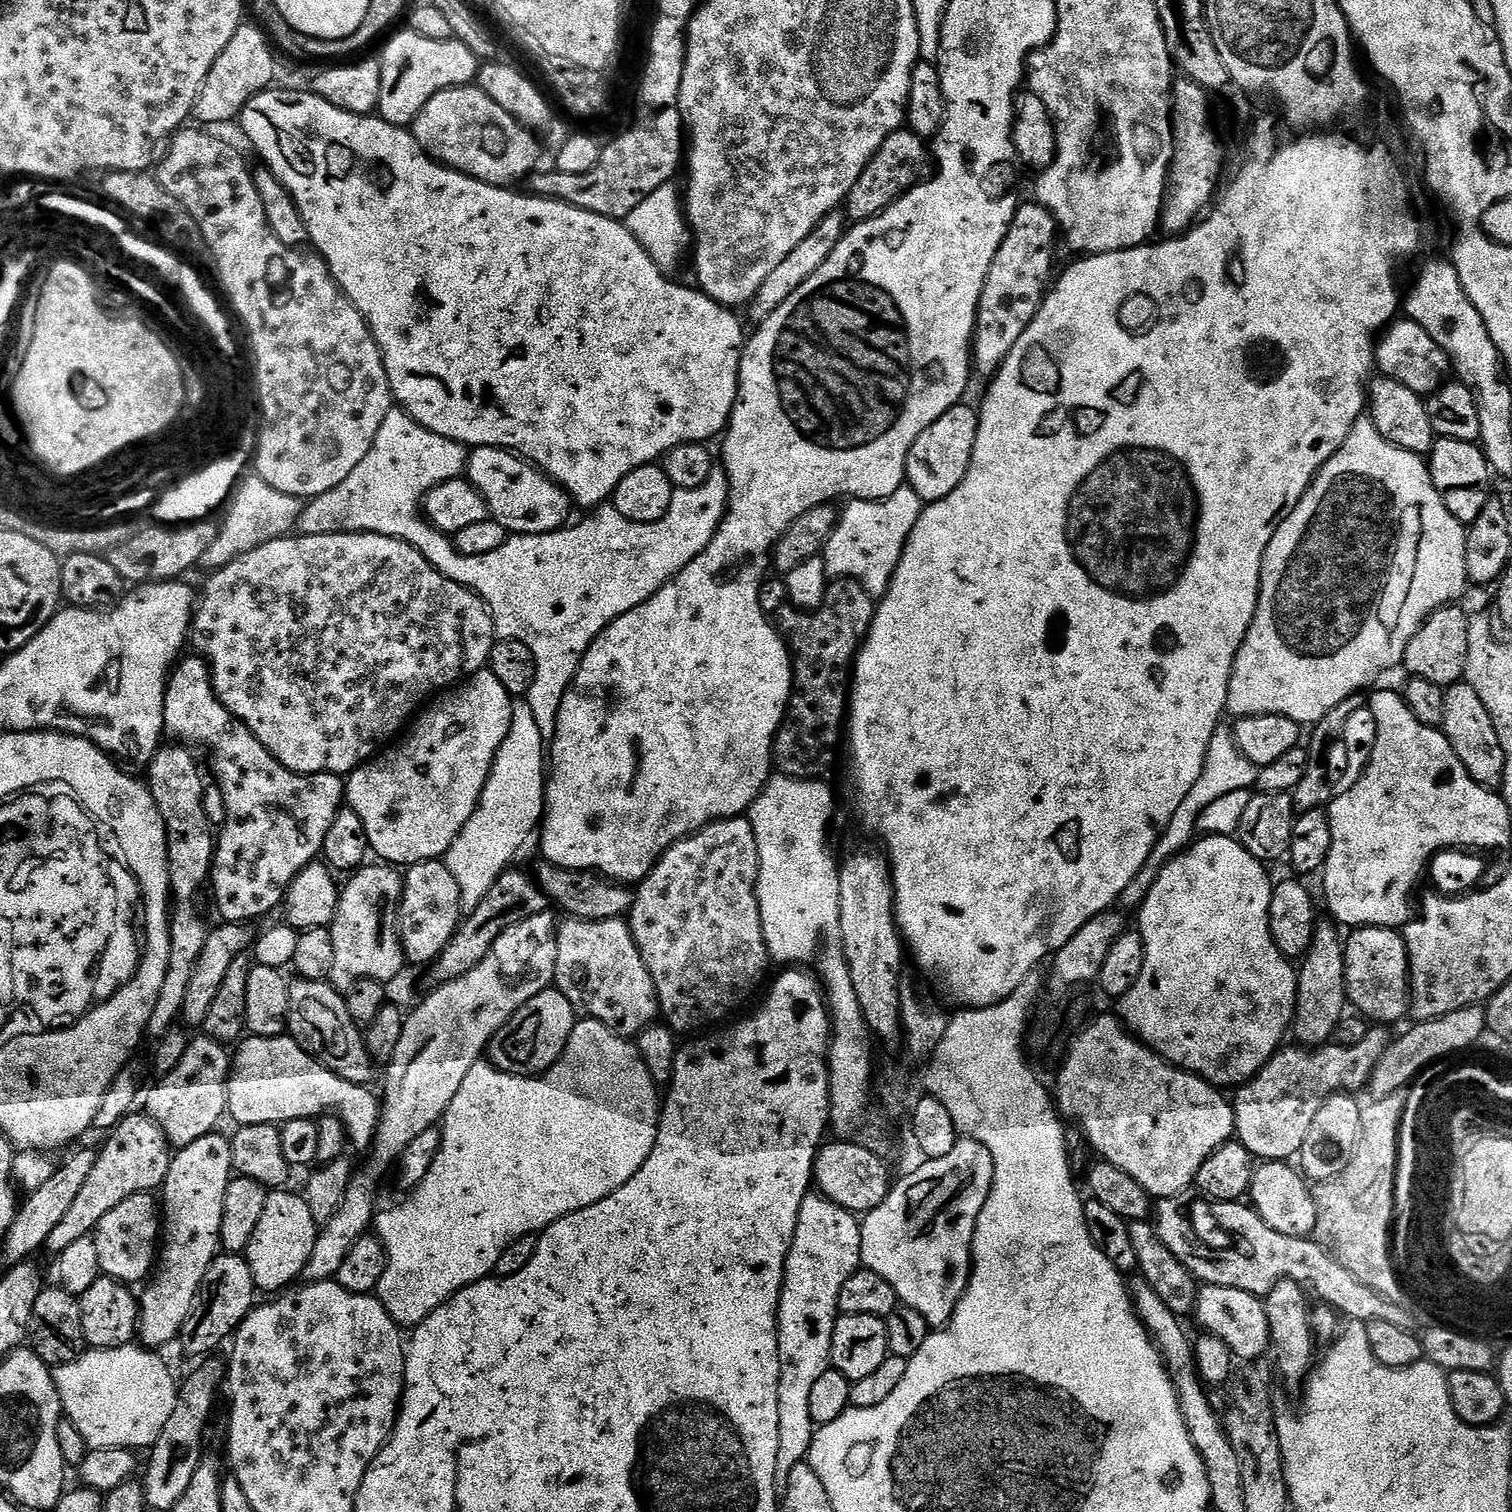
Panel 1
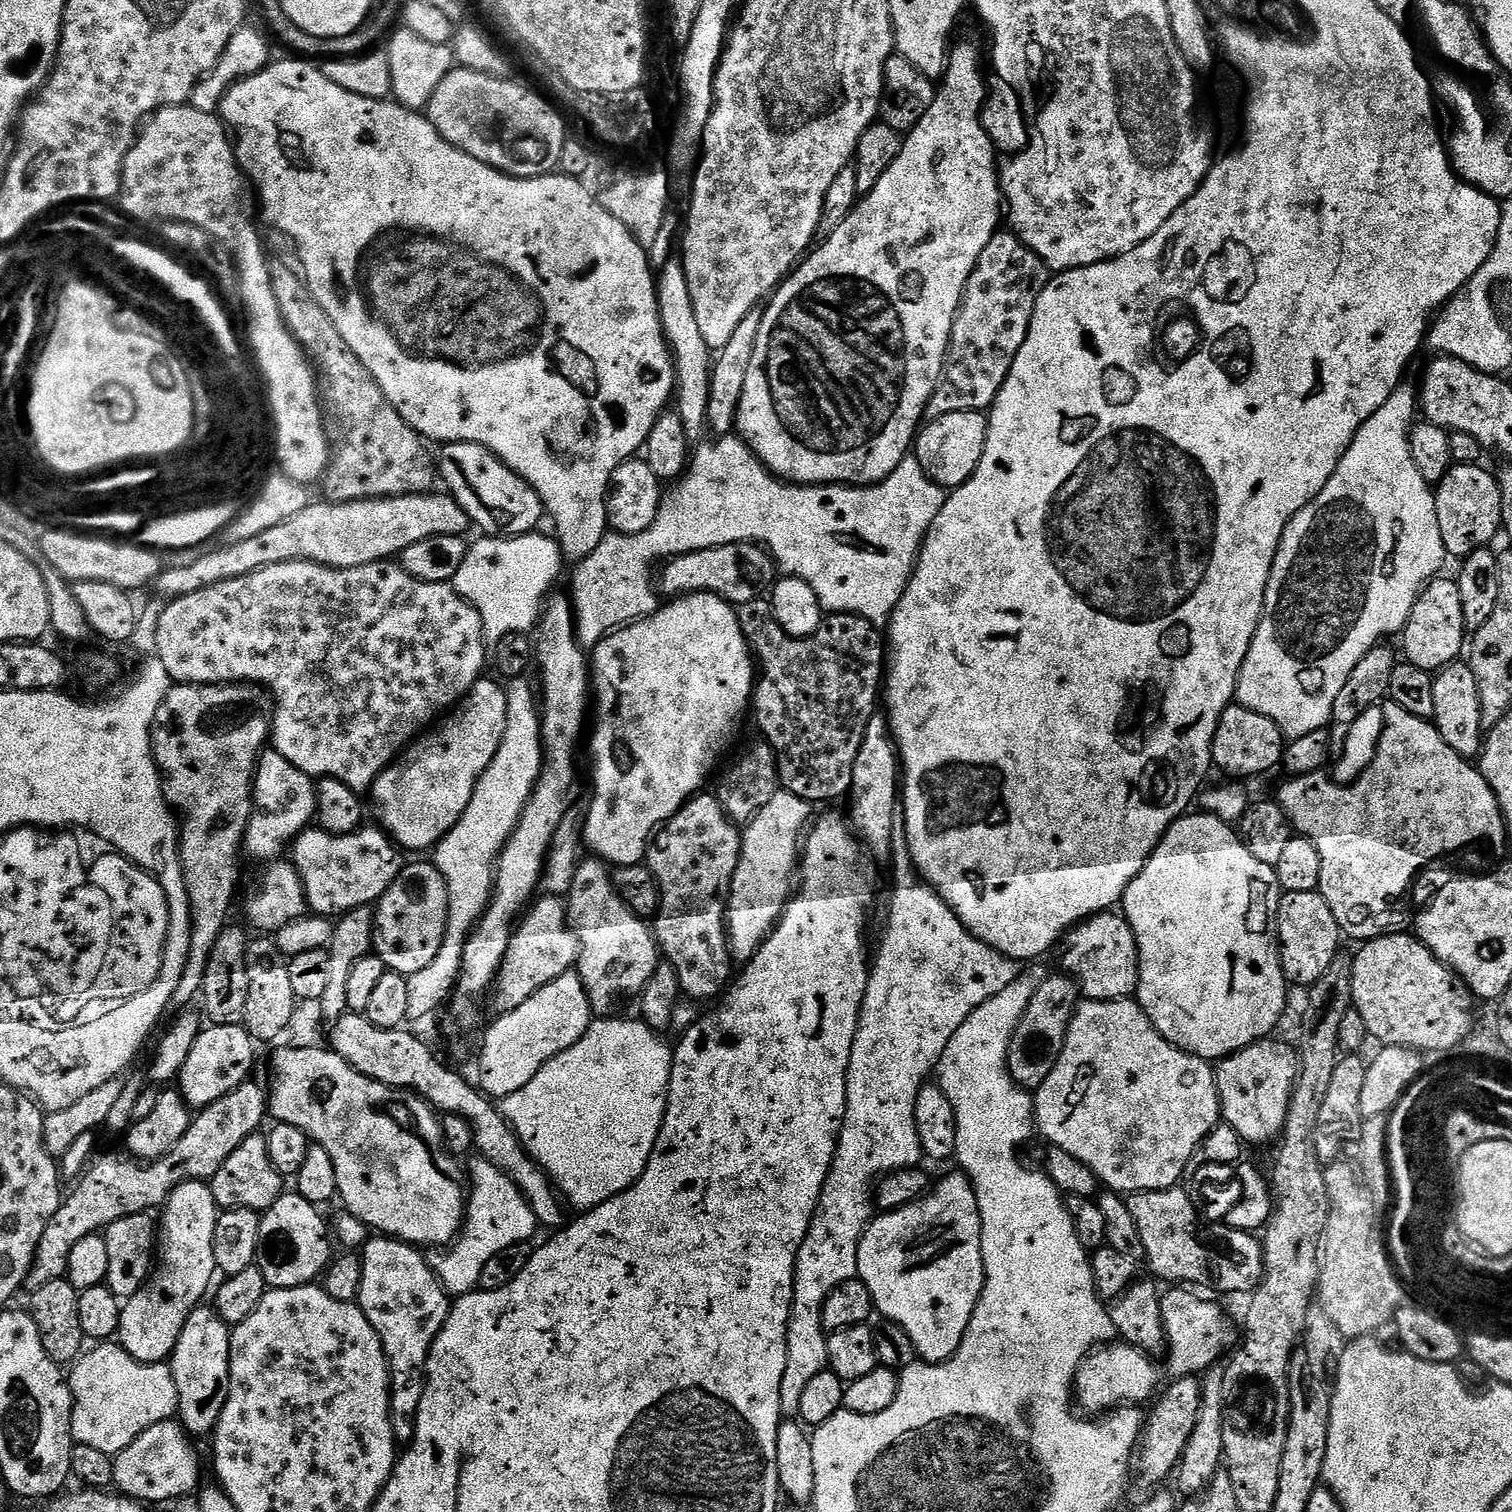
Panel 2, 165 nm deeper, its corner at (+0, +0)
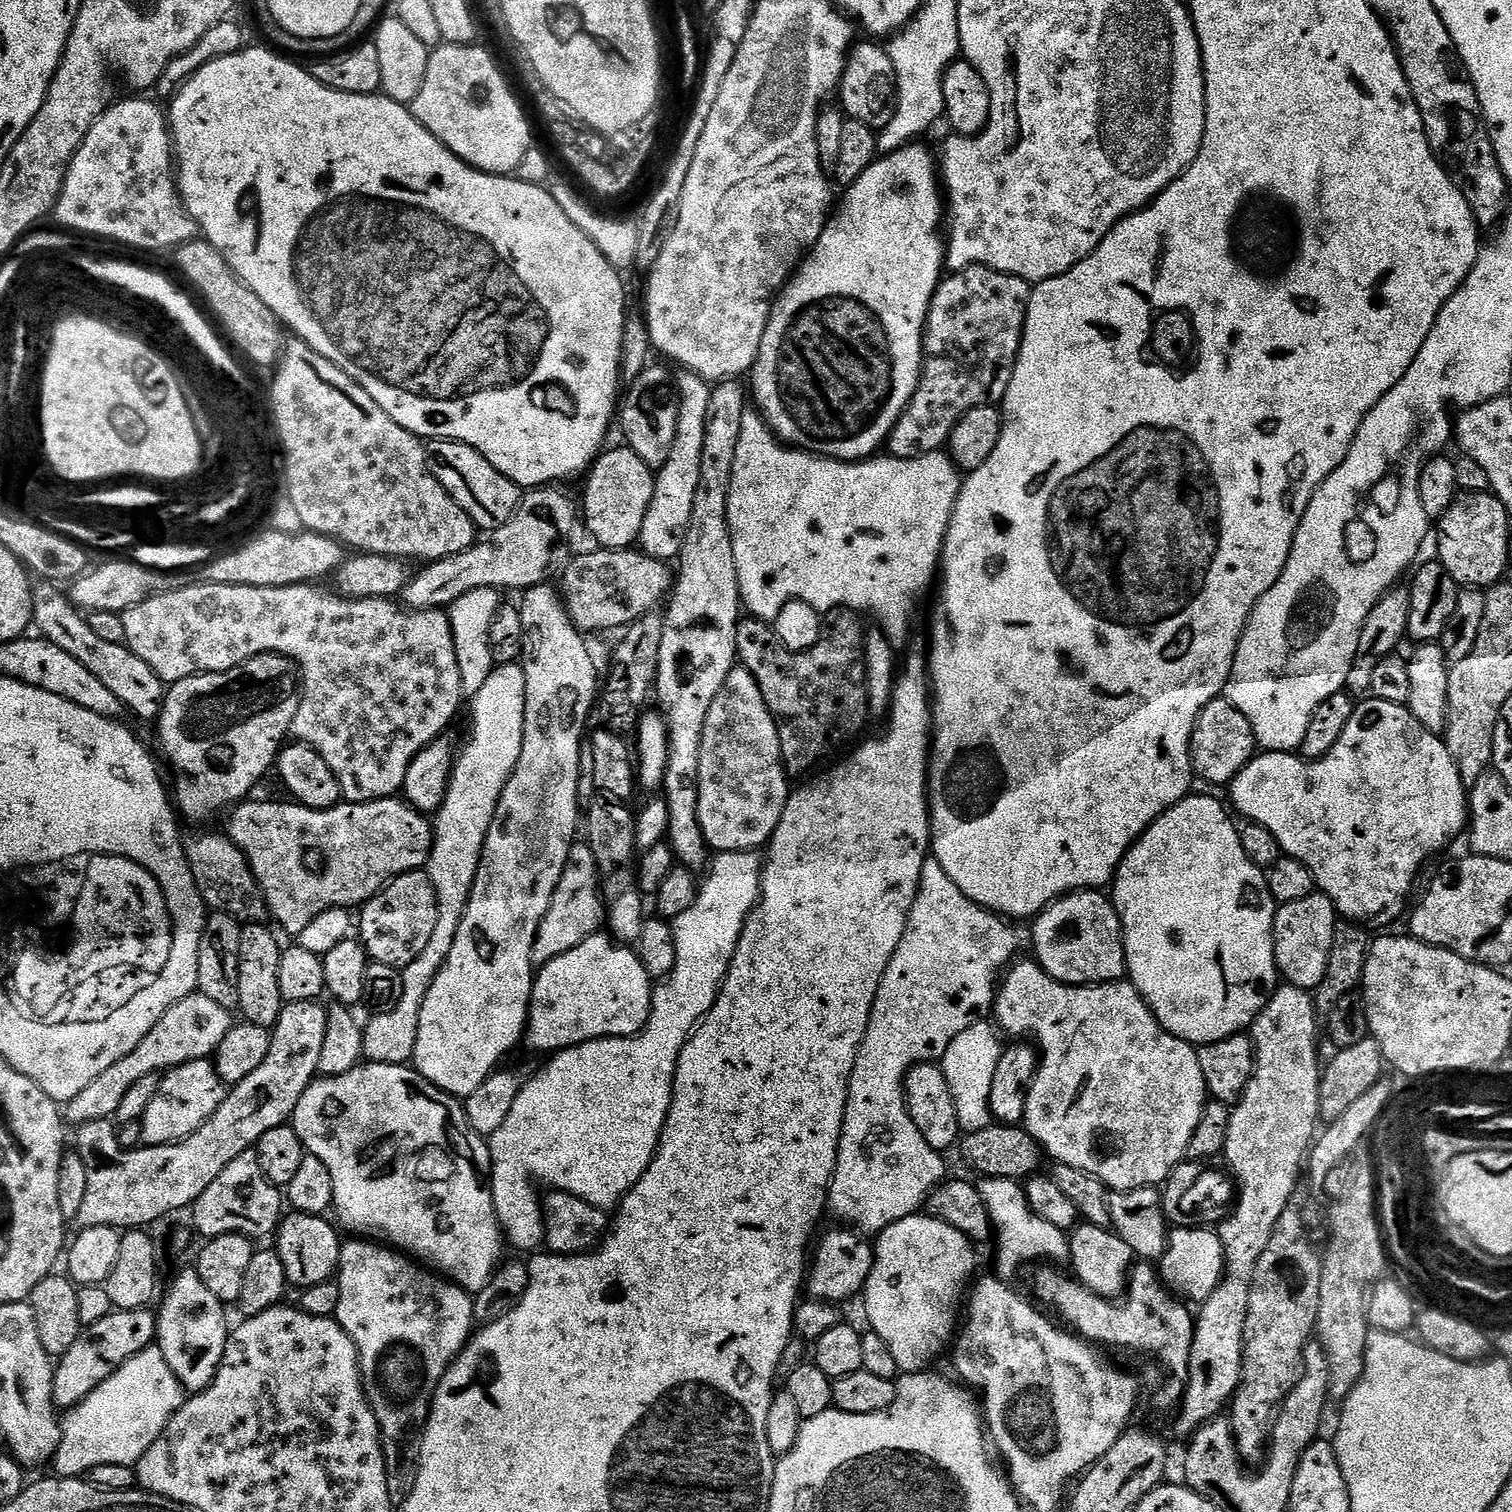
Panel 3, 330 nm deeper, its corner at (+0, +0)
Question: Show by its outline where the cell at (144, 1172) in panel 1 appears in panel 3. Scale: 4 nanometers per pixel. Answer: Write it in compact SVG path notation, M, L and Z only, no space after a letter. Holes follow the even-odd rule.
M211 1059L186 1062L181 1068L173 1068L163 1077L154 1102L150 1102L140 1122L143 1143L148 1146L177 1144L179 1140L193 1136L216 1113L225 1095L224 1079Z

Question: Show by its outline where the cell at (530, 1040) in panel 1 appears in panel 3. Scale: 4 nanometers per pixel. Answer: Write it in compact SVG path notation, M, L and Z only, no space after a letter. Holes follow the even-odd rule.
M597 934L586 938L574 950L568 950L554 960L549 960L543 965L544 969L535 973L532 982L532 1002L528 1005L528 1022L526 1025L526 1044L536 1052L548 1052L555 1054L564 1051L565 1048L573 1048L579 1044L585 1044L591 1040L607 1040L609 1038L623 1038L626 1036L635 1036L644 1031L652 1011L652 993L654 991L654 982L650 975L646 973L646 966L642 966L639 955L631 947L625 946L619 940L608 934Z

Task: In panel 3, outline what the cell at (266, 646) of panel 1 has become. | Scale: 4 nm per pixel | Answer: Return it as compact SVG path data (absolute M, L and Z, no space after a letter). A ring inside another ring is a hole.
M197 582L191 586L176 588L173 592L161 592L158 596L152 596L146 602L134 606L129 612L123 613L126 626L127 648L131 650L165 685L171 686L180 680L191 676L199 676L201 672L233 672L239 664L245 664L256 656L284 656L296 665L299 675L302 677L302 699L300 713L296 715L294 736L299 743L308 744L322 758L326 758L326 766L334 770L334 774L340 783L340 791L343 799L349 804L365 804L371 800L387 800L395 797L403 789L406 782L406 774L410 770L416 755L429 748L435 740L441 739L444 732L452 724L456 711L460 708L460 700L465 699L462 686L462 674L458 664L455 636L452 633L452 618L447 611L439 608L431 608L425 612L414 612L401 606L395 599L386 600L350 600L335 591L323 592L320 586L309 582L307 584L295 584L294 586L218 586L217 584L205 584Z

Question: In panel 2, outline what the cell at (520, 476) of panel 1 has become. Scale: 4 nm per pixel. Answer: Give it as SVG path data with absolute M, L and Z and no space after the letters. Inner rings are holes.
M445 443L444 448L438 452L438 476L445 484L447 491L466 510L469 521L481 528L481 533L492 538L507 538L510 536L527 536L535 533L540 524L540 519L545 519L544 504L538 494L514 470L507 468L498 457L481 444L450 444Z

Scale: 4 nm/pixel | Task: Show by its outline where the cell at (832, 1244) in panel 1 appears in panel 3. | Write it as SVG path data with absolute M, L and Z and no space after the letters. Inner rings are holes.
M936 859L926 861L904 937L872 1003L868 1029L848 1083L848 1105L844 1111L836 1173L828 1190L828 1208L836 1211L842 1219L849 1220L844 1222L853 1229L864 1234L879 1234L899 1220L917 1215L927 1205L928 1197L949 1175L944 1165L945 1157L934 1151L926 1138L922 1138L918 1126L914 1126L910 1118L904 1082L908 1072L916 1065L943 1061L950 1044L960 1034L970 1030L970 1026L981 1023L987 1012L989 1015L993 1011L1002 973L1030 944L1025 933L1023 936L1011 926L1007 919L966 898L966 894L954 886L950 874L942 870Z

